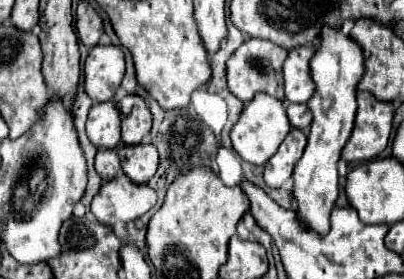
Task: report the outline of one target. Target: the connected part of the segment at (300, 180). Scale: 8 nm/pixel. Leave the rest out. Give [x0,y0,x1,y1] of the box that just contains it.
[294,26,364,234]

